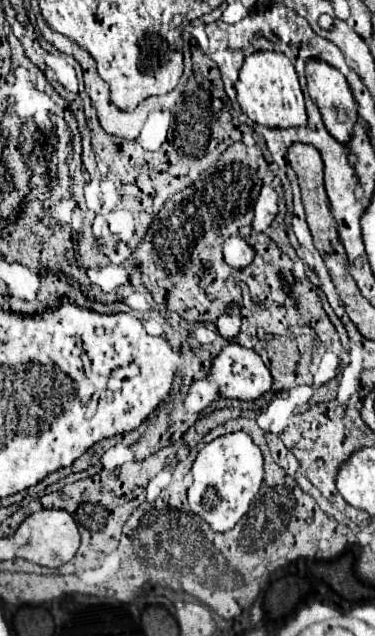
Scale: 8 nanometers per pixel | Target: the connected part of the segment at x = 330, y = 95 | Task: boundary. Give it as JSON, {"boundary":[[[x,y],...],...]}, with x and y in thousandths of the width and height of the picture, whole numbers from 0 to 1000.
{"boundary":[[[829,94],[819,101],[819,142],[824,142],[829,157],[845,164],[877,211],[899,223],[925,226],[941,214],[941,201],[947,201],[947,192],[952,192],[952,157],[947,157],[947,151],[931,138],[920,119],[904,110],[893,110],[888,104],[877,104],[856,94]]]}

